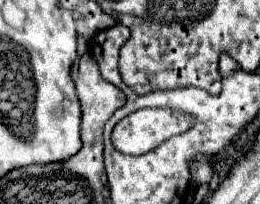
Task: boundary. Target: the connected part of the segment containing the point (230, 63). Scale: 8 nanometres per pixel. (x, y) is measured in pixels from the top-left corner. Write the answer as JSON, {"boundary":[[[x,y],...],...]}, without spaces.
{"boundary":[[[221,55],[221,61],[219,61],[219,73],[221,73],[223,77],[233,75],[237,67],[239,67],[239,65],[235,63],[235,59],[231,59],[229,55]]]}

